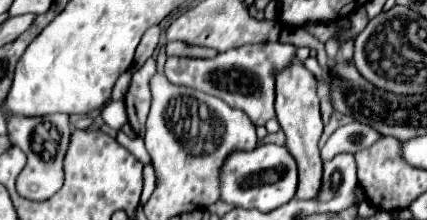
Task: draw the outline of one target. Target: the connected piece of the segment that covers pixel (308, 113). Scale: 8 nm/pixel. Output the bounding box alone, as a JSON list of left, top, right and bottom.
[275,62,323,198]

